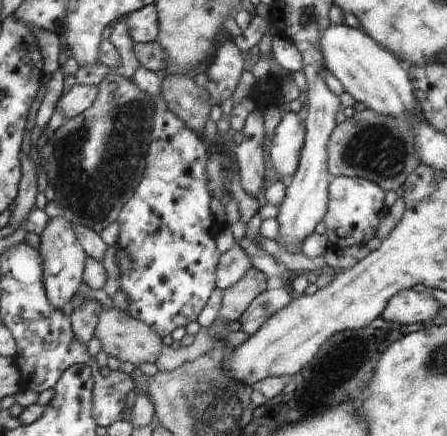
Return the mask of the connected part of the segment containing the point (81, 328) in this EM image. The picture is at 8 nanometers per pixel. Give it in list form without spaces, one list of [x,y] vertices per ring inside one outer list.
[[[77,291],[70,303],[73,306],[70,317],[73,333],[76,339],[86,345],[95,334],[95,326],[101,313],[101,302]]]

